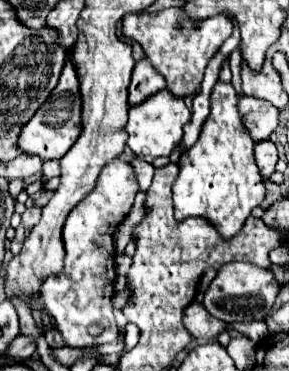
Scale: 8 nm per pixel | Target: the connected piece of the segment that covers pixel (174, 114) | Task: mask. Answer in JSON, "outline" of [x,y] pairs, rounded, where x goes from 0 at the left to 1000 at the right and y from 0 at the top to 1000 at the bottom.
{"outline":[[[550,245],[543,256],[516,261],[502,278],[446,294],[446,326],[433,342],[446,358],[439,391],[474,423],[488,423],[516,439],[529,429],[543,429],[550,418],[578,423],[626,385],[633,337],[647,337],[654,321],[661,321],[661,305],[654,305],[633,264],[612,264],[585,245]]]}

